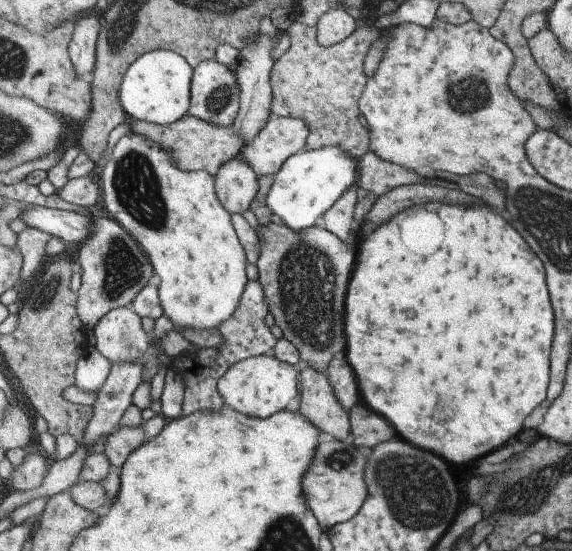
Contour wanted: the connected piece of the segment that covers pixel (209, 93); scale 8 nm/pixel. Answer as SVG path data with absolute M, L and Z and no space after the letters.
M207 60L194 68L192 77L192 106L189 114L202 120L228 126L234 123L240 112L240 85L234 69L219 60Z

